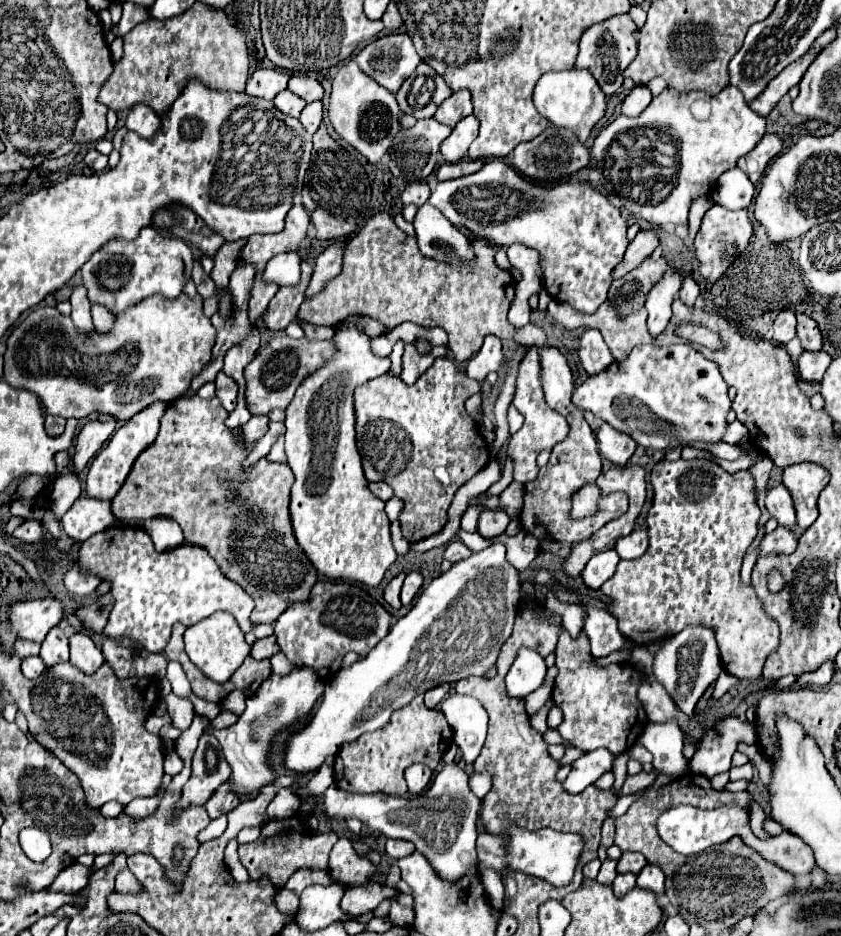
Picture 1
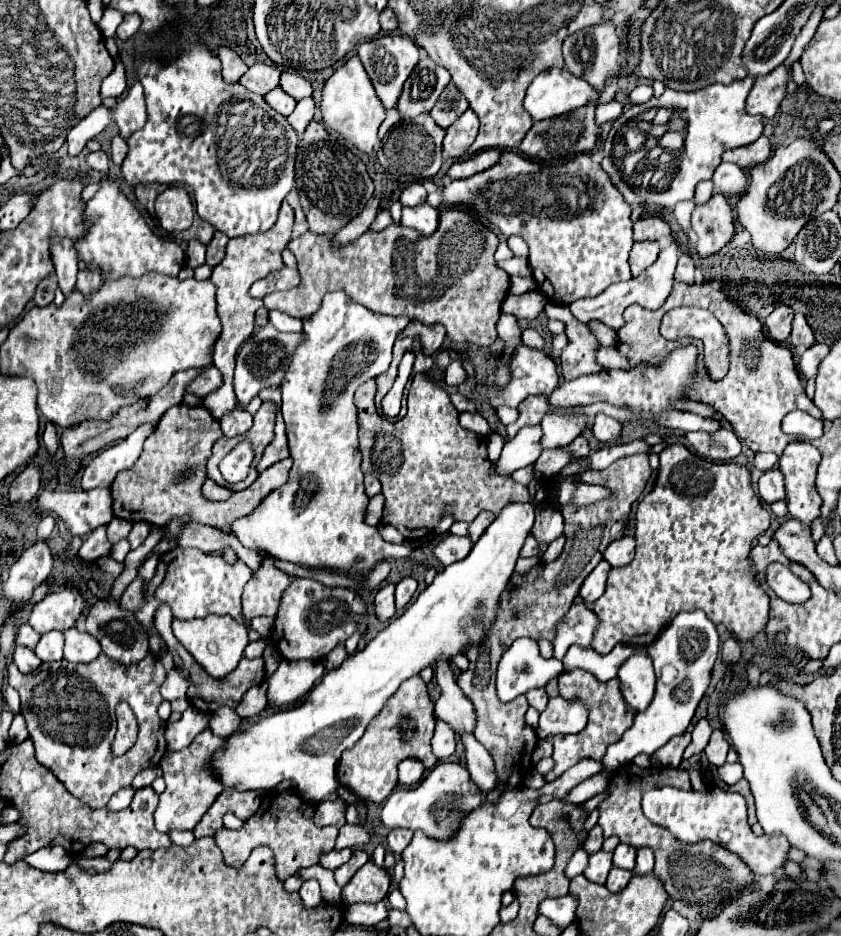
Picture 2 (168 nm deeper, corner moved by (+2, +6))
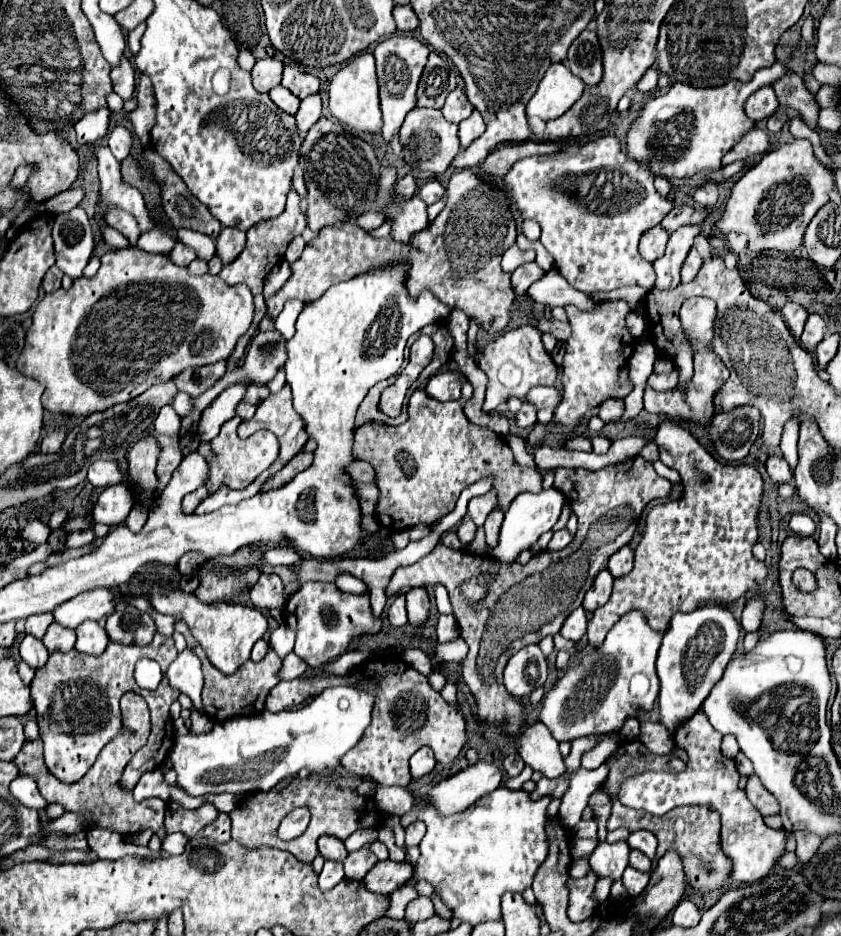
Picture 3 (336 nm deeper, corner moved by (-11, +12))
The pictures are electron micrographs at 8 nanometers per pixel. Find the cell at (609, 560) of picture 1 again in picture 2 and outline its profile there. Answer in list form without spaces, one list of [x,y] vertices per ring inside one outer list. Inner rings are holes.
[[[601,561],[591,573],[589,577],[583,581],[581,585],[581,591],[579,591],[579,597],[591,605],[595,603],[603,593],[605,593],[605,581],[607,581],[607,573],[609,573],[609,563],[607,561]]]

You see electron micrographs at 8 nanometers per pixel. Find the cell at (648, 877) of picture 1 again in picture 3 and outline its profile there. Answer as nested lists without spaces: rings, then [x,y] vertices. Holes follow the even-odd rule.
[[[634,831],[628,837],[628,845],[634,849],[640,849],[644,855],[648,855],[650,859],[656,857],[656,847],[658,847],[658,839],[654,837],[654,833],[650,831]]]

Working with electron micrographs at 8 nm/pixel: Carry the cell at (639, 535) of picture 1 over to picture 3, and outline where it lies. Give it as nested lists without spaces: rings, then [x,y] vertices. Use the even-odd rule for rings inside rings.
[[[630,545],[622,547],[620,551],[616,551],[608,561],[608,569],[610,569],[610,573],[614,577],[622,577],[622,575],[630,573],[632,565],[634,565],[634,549]]]

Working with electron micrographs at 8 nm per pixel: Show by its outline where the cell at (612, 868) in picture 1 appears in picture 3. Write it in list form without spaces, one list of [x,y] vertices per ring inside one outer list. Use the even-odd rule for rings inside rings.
[[[626,841],[598,843],[598,847],[590,855],[592,871],[598,877],[610,877],[612,881],[618,881],[624,869],[628,867],[628,853],[630,853],[630,847]]]

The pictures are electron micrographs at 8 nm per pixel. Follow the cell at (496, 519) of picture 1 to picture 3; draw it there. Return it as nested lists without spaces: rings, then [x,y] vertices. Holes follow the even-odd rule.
[[[494,509],[494,511],[486,517],[484,529],[486,529],[486,543],[488,543],[490,547],[494,547],[494,545],[498,543],[498,531],[500,531],[502,519],[504,519],[504,511],[500,511],[500,509]]]

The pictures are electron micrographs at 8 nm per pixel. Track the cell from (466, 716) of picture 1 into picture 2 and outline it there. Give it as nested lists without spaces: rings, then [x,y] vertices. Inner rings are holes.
[[[441,659],[441,663],[435,663],[435,679],[441,687],[441,697],[435,703],[435,713],[449,723],[457,733],[461,729],[473,731],[475,729],[475,709],[473,703],[461,693],[461,689],[455,683],[451,663]]]

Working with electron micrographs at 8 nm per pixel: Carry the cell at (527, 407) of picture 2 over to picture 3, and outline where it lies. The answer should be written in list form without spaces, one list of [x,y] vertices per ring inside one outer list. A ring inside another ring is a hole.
[[[524,403],[522,409],[518,411],[516,415],[516,425],[520,427],[530,427],[536,423],[536,413],[538,413],[538,407],[532,405],[532,403]]]

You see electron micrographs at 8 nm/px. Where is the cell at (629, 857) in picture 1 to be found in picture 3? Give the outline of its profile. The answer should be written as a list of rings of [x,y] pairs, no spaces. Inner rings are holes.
[[[632,849],[632,851],[630,851],[630,867],[638,869],[638,871],[650,871],[652,861],[650,861],[642,851]]]

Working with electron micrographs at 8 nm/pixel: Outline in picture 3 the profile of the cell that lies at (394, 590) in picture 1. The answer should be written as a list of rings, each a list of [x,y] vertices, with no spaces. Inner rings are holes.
[[[402,593],[396,595],[394,603],[390,605],[388,621],[390,621],[392,627],[402,627],[402,625],[408,623],[408,619],[406,619],[406,605],[404,605],[404,595]]]

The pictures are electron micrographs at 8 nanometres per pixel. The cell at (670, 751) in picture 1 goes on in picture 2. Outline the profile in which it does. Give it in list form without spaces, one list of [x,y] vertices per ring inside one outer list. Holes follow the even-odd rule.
[[[683,611],[647,647],[647,653],[653,659],[653,667],[657,675],[655,697],[643,713],[635,715],[631,729],[627,729],[617,743],[609,745],[605,757],[601,759],[603,771],[617,769],[639,753],[647,753],[647,755],[655,753],[671,737],[681,735],[689,727],[693,713],[709,687],[711,669],[719,653],[716,625],[707,619],[703,611]]]

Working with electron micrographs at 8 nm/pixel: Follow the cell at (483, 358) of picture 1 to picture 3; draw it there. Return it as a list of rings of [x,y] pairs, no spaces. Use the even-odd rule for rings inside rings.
[[[438,371],[426,385],[426,393],[438,401],[460,399],[462,385],[468,383],[462,371]]]

